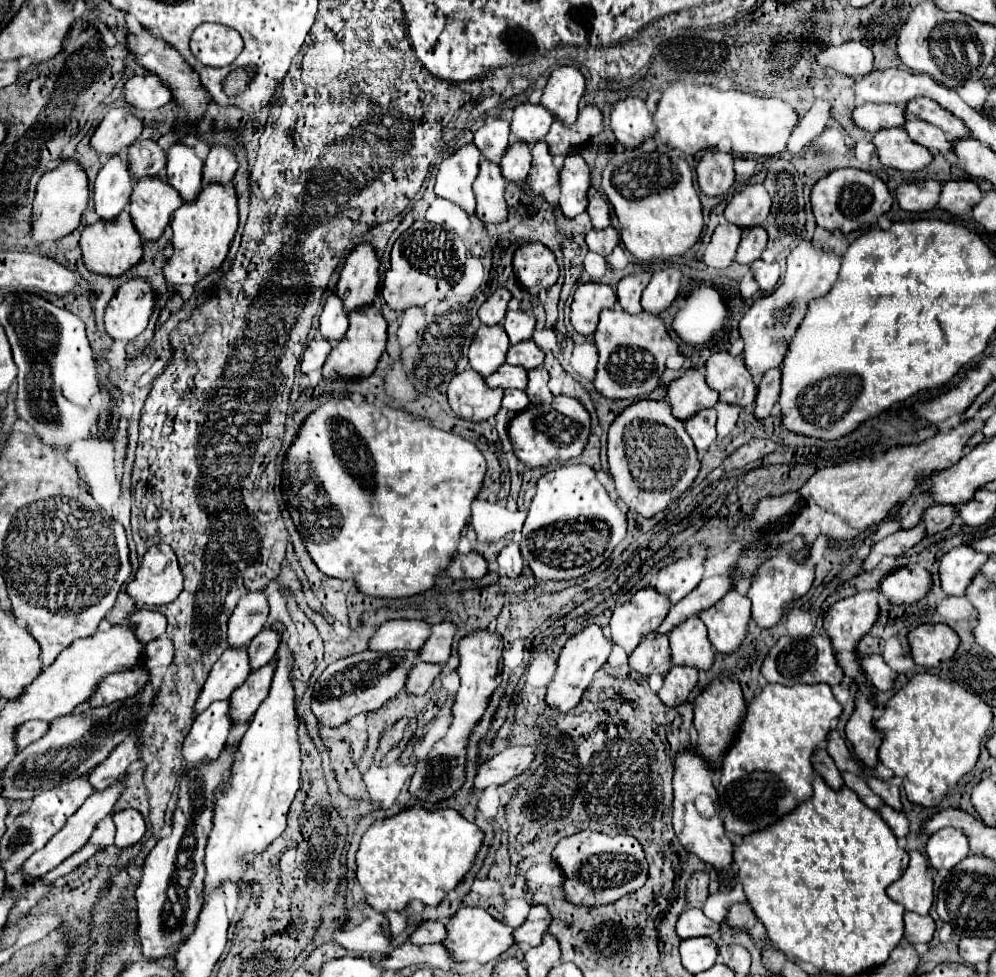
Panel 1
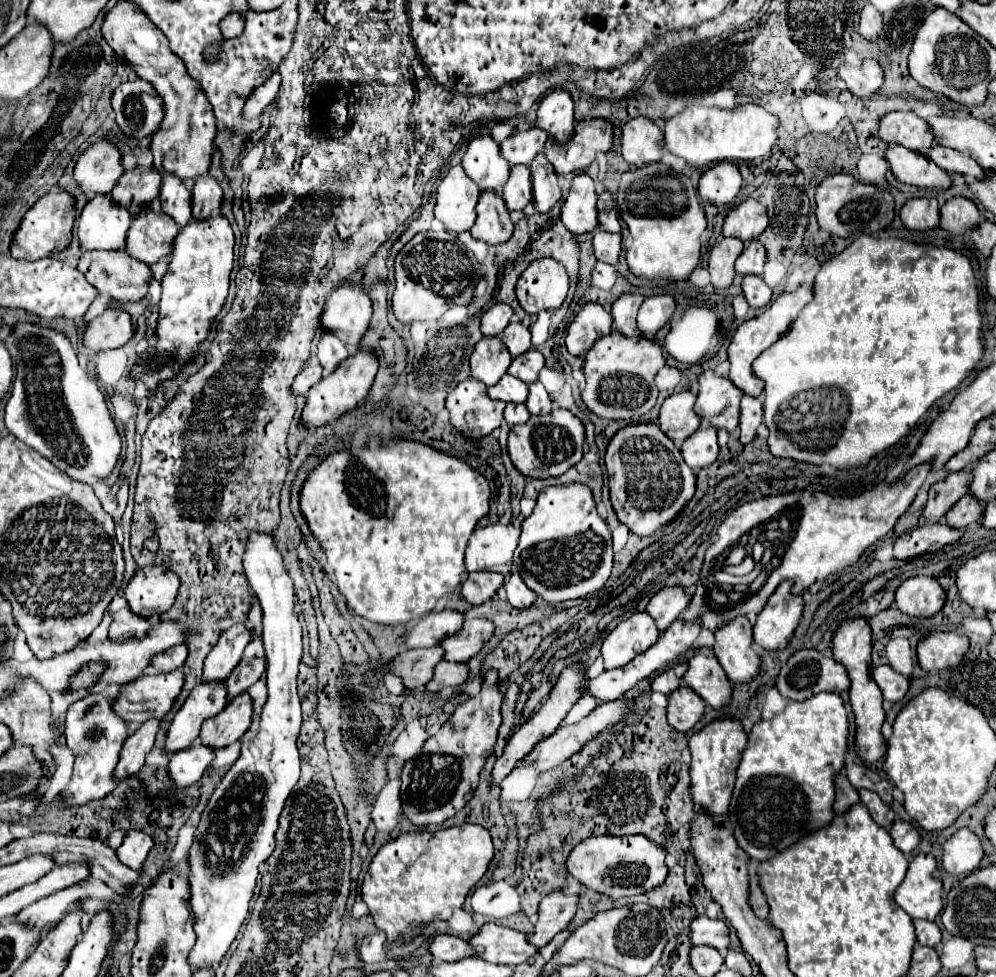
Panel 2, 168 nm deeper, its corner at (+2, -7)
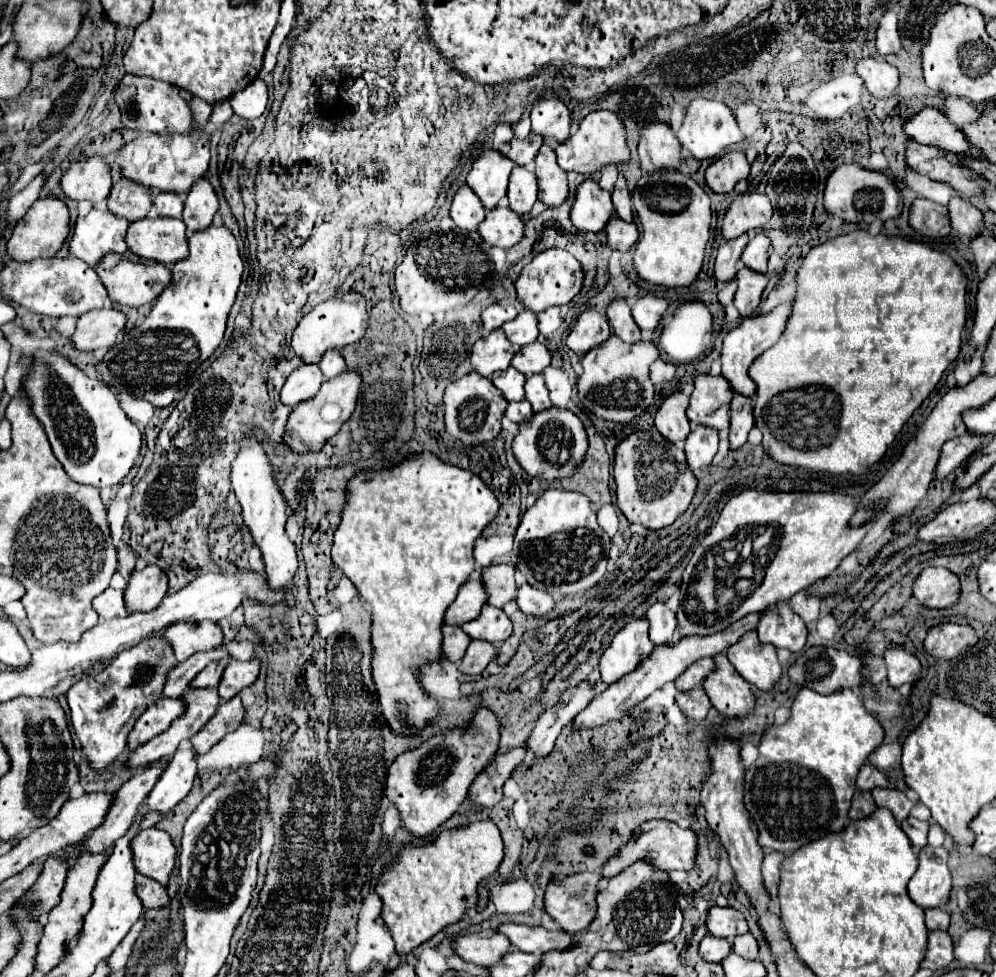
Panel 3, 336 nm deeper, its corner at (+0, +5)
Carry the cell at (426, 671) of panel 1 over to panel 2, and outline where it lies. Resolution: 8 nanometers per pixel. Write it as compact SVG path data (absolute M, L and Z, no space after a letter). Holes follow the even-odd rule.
M438 662L432 682L424 686L426 692L440 692L444 688L452 688L456 684L462 684L468 676L466 664L456 664L456 662Z

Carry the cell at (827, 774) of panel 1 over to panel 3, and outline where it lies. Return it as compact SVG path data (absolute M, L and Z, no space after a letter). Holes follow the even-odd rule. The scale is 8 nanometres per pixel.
M856 794L852 800L852 810L850 810L850 818L852 820L860 820L860 818L870 818L870 814L874 812L874 808L878 808L872 800L870 794Z

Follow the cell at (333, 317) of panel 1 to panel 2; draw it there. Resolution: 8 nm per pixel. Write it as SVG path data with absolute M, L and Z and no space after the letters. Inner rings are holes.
M322 332L320 342L318 342L318 360L324 366L324 370L330 374L342 360L348 358L346 346L332 334L332 332Z

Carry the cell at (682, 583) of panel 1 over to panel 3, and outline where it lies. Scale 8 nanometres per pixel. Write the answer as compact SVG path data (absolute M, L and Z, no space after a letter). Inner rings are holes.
M656 602L648 608L646 620L650 624L650 640L654 642L654 646L666 646L674 642L676 616L662 602Z

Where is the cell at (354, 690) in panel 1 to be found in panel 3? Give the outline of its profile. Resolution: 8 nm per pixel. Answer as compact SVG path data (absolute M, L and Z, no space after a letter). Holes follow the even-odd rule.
M444 624L442 632L444 632L442 654L450 662L460 662L464 658L464 652L466 652L468 644L470 644L470 636L460 626L450 626L450 624Z

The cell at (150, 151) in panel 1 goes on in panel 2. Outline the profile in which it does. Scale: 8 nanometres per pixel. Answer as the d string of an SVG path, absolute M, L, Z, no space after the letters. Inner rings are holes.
M152 166L134 168L120 176L120 180L112 190L112 198L114 202L126 206L130 214L134 214L138 212L140 206L150 204L158 196L160 182L162 182L162 176L156 174Z

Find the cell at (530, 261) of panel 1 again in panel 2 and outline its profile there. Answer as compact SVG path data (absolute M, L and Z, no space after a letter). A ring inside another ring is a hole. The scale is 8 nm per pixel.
M554 258L528 264L516 282L516 298L528 314L558 308L568 292L568 274Z

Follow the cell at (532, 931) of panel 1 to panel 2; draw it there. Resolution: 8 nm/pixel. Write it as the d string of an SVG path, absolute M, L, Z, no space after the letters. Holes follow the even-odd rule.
M562 892L548 894L548 898L540 902L538 922L534 926L534 934L528 936L528 942L532 942L532 946L536 948L546 946L574 918L576 902L578 896L566 896Z

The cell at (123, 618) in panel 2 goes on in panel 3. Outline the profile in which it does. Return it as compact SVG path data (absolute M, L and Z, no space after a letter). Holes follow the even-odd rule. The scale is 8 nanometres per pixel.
M114 588L104 590L102 594L98 594L92 600L92 606L98 612L98 616L106 618L106 620L118 618L118 616L128 616L126 606L124 606L124 592L122 590L114 590Z

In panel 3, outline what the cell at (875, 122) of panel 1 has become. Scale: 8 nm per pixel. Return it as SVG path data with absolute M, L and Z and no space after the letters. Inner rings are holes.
M924 108L914 118L904 122L904 132L922 144L936 146L946 152L954 152L958 156L974 156L976 148L966 142L966 136L962 136L962 130L954 126L940 110L936 108Z

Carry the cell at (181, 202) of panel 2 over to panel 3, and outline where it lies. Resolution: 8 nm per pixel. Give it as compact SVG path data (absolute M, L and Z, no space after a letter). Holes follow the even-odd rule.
M160 192L154 196L154 208L158 210L156 214L160 218L180 218L182 216L182 198L178 194L170 194L170 192Z

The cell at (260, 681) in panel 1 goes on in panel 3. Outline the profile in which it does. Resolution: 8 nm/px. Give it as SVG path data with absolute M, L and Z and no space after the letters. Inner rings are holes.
M234 696L228 702L222 702L216 714L206 722L206 726L190 740L194 746L194 752L198 756L206 754L226 734L234 732L242 720L244 720L244 706L240 702L240 696Z

